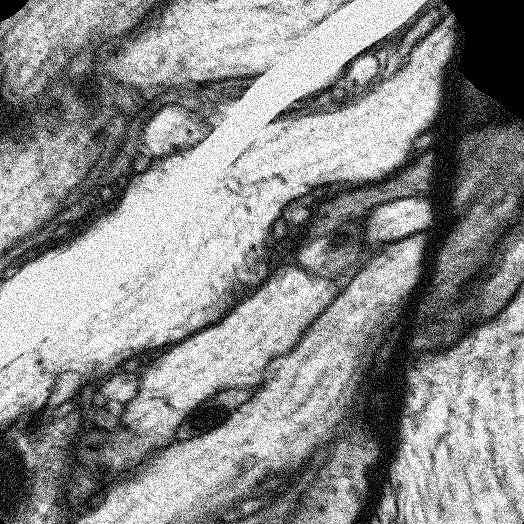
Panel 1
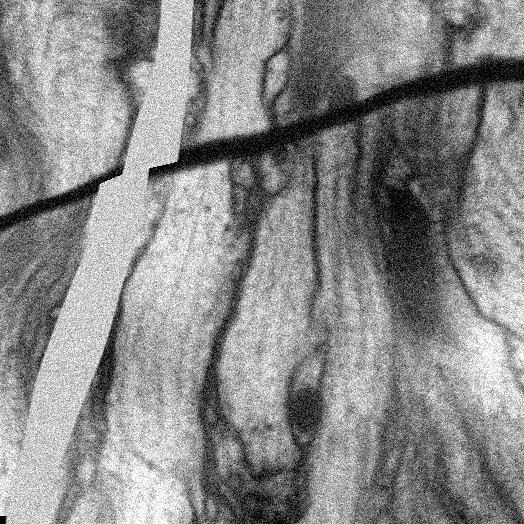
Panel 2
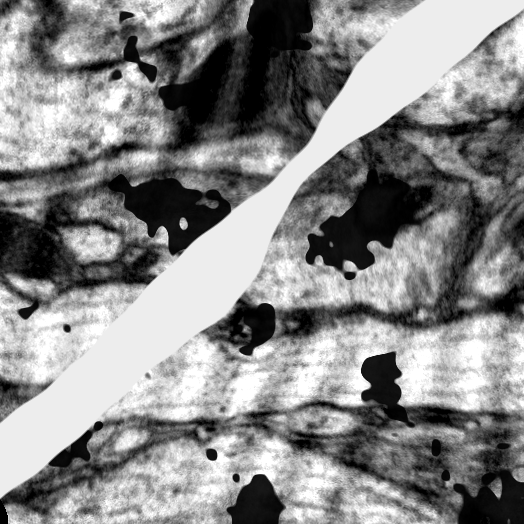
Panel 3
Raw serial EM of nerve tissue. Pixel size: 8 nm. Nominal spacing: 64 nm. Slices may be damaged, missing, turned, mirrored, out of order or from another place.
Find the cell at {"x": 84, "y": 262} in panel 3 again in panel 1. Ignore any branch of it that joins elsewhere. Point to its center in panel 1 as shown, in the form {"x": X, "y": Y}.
{"x": 396, "y": 220}

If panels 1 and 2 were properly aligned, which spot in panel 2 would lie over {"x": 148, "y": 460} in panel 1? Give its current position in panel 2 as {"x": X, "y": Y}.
{"x": 301, "y": 484}

